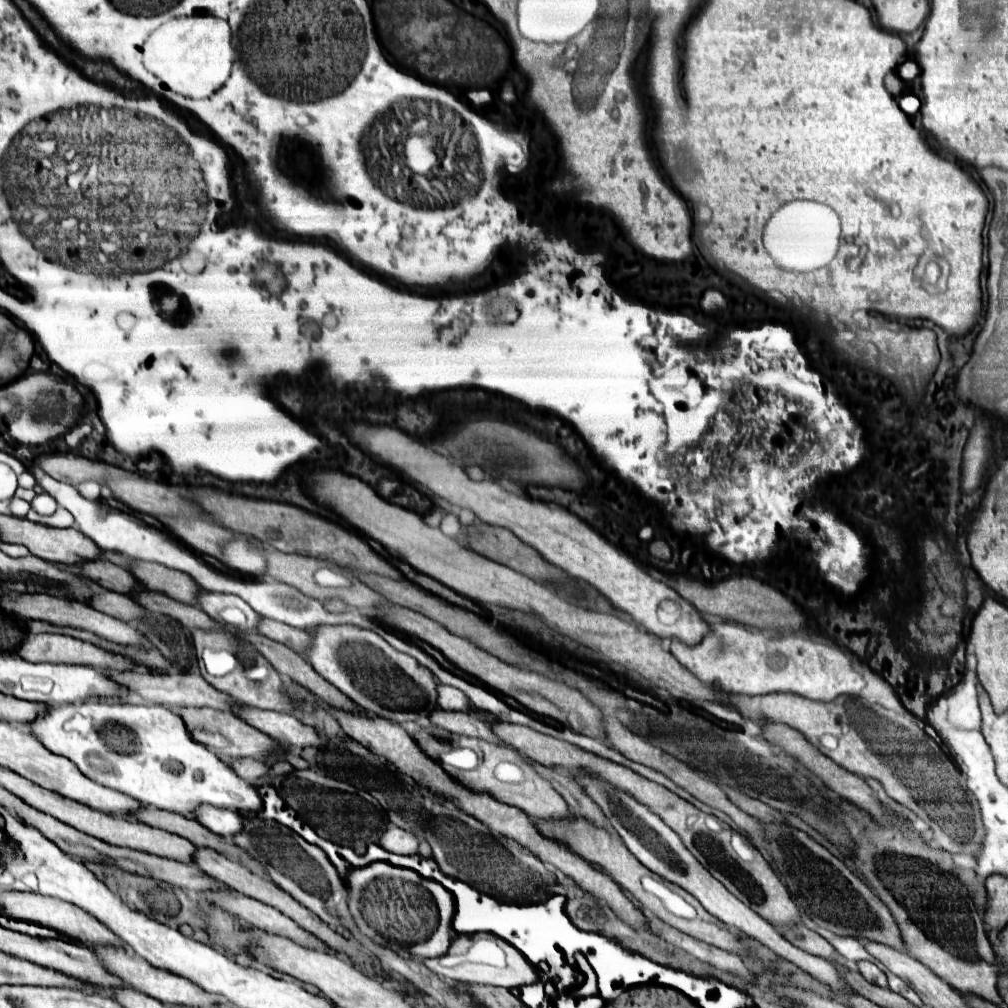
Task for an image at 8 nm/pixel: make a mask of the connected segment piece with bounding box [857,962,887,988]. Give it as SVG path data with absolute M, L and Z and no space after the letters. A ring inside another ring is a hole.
M859 962L857 966L859 966L861 976L863 976L867 982L877 984L877 986L881 986L881 988L887 986L887 978L885 978L885 974L883 974L873 962Z

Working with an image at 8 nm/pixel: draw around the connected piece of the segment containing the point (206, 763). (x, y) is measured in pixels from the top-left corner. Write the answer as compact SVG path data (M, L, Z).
M77 702L75 706L49 706L35 722L33 734L41 744L69 758L87 778L133 796L161 810L187 814L199 804L213 804L235 812L261 810L257 788L239 778L229 764L195 742L183 720L159 704L105 704Z

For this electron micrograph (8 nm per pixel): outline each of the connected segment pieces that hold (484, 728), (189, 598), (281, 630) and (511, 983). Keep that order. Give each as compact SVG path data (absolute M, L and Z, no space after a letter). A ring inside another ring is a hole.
M433 710L429 714L429 720L431 724L439 726L439 728L445 728L449 732L455 732L455 734L463 734L463 736L473 736L473 738L483 738L487 742L499 742L499 738L489 730L487 722L479 720L475 714L469 714L469 712L455 712L455 710Z
M131 558L129 572L139 580L139 584L147 590L167 594L179 602L191 604L199 592L199 586L183 572L171 570L167 566L159 566L155 562L139 562Z
M263 618L263 622L259 622L259 634L275 640L275 642L281 642L285 646L289 646L291 650L295 650L297 654L303 652L303 648L309 646L311 642L311 634L307 630L299 630L299 628L291 628L287 624L281 624L281 622L275 622L275 620L267 620Z
M489 932L475 934L451 934L451 946L447 954L439 958L423 960L425 966L439 974L445 980L457 980L465 984L487 984L487 986L503 986L517 988L525 984L533 984L537 980L537 970L523 958L519 950L515 950L503 938Z

